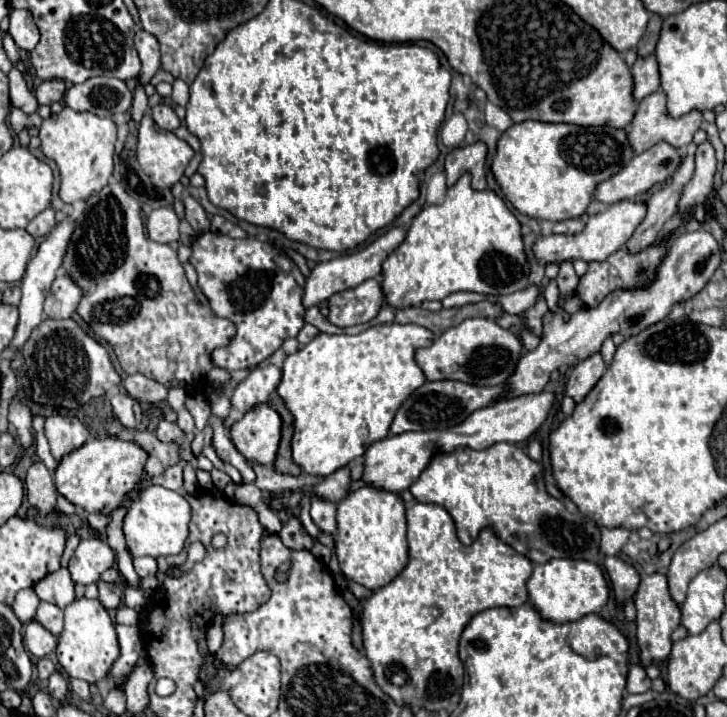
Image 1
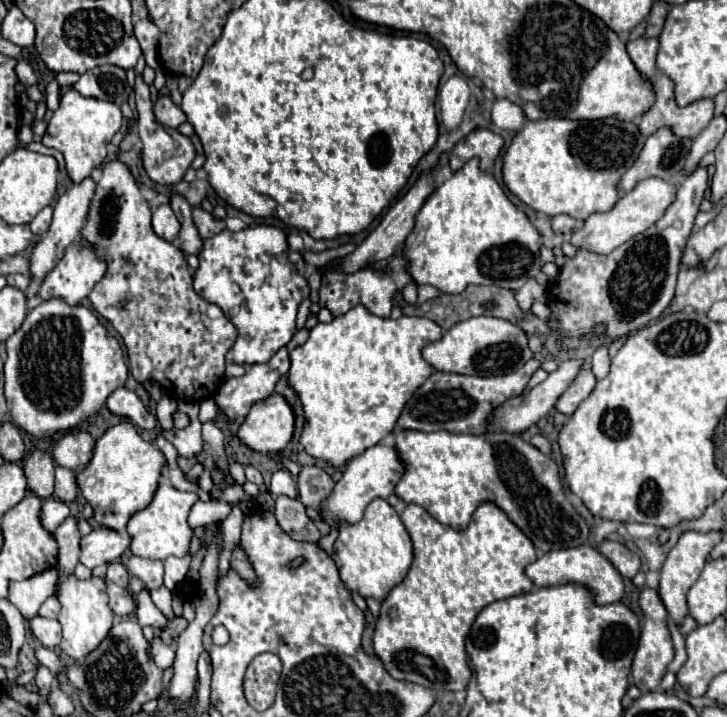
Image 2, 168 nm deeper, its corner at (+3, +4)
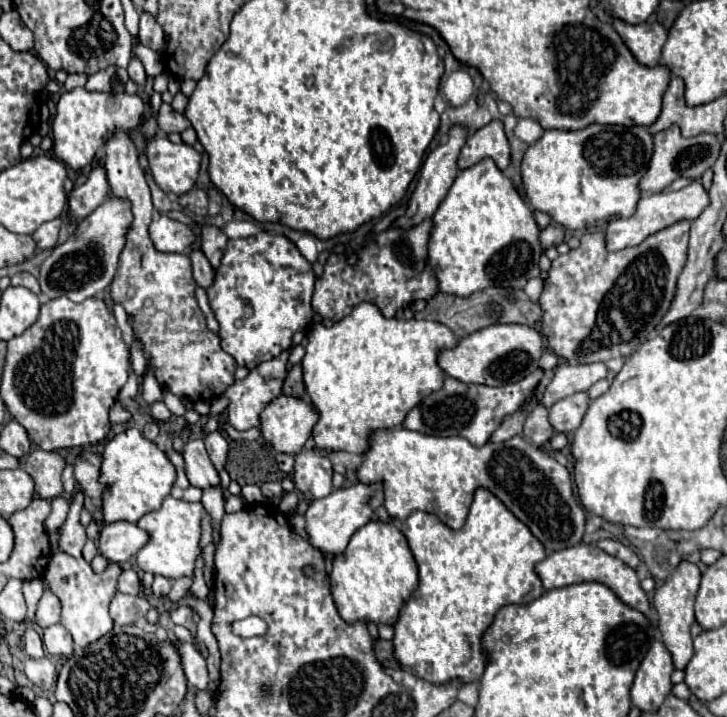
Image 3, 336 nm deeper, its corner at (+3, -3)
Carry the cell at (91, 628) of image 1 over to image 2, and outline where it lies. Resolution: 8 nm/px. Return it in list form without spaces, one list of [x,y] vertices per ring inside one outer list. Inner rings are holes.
[[[76,575],[60,577],[56,597],[62,605],[62,611],[58,615],[58,621],[62,625],[62,643],[60,649],[64,655],[70,655],[72,659],[82,659],[98,643],[108,635],[112,627],[114,613],[108,607],[108,595],[106,595],[106,581],[102,577],[90,577],[90,579],[78,579]]]

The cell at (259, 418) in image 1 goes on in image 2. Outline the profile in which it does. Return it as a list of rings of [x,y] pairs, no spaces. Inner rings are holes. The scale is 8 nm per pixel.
[[[274,393],[266,401],[256,403],[250,409],[246,421],[238,429],[238,437],[242,439],[242,443],[262,453],[280,453],[290,443],[292,435],[294,435],[294,411],[280,393]]]

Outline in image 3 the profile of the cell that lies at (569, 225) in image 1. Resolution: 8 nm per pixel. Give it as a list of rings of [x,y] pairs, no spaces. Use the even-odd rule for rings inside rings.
[[[548,226],[546,230],[540,232],[540,246],[542,248],[550,248],[550,246],[558,246],[560,242],[564,242],[566,230],[560,226]]]

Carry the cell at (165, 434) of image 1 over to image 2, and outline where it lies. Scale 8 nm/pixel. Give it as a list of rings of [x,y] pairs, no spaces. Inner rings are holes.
[[[190,421],[186,429],[174,429],[174,431],[164,431],[164,437],[176,447],[180,457],[192,459],[198,457],[204,449],[204,439],[202,439],[202,429],[200,421]]]

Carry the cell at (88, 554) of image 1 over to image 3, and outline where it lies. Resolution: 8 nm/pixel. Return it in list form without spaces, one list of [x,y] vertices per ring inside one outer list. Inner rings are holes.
[[[130,522],[106,524],[98,538],[98,554],[110,562],[128,562],[144,544],[148,534]]]

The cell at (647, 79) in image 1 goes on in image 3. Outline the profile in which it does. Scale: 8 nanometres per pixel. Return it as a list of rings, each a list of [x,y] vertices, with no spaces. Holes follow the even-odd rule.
[[[614,20],[614,28],[620,34],[620,38],[624,40],[624,44],[628,46],[628,50],[634,54],[634,58],[642,64],[642,66],[650,66],[654,68],[660,60],[660,52],[662,46],[666,42],[666,28],[660,24],[626,24],[622,20]]]

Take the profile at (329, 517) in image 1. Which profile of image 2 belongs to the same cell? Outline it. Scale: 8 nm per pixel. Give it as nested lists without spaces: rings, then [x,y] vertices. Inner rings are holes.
[[[304,465],[298,473],[298,497],[306,507],[312,507],[318,511],[322,499],[330,495],[332,487],[334,487],[334,481],[322,467]]]

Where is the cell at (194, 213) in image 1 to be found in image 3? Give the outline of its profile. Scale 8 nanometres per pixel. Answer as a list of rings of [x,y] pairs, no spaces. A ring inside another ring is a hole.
[[[204,224],[200,228],[200,242],[202,242],[202,252],[210,260],[212,268],[218,268],[220,258],[222,258],[224,248],[226,248],[226,242],[228,242],[226,234],[220,228],[216,228],[216,226]]]

